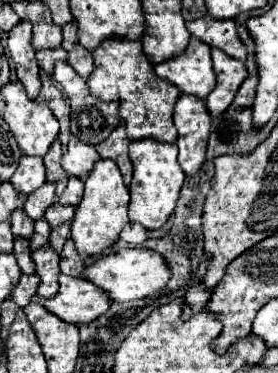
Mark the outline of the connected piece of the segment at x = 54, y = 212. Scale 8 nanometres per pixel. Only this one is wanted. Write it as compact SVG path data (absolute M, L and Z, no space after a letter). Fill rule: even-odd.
M53 202L47 208L47 212L45 212L45 220L49 222L51 228L55 228L55 226L61 226L63 222L71 222L73 220L73 214L75 214L75 208L73 206Z

